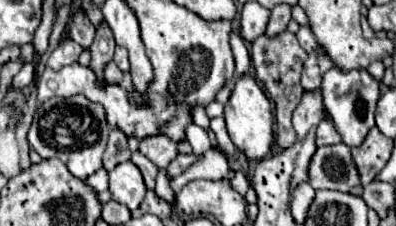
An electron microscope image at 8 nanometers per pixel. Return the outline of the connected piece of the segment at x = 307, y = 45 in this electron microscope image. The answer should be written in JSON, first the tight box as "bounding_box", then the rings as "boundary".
{"bounding_box":[297,27,317,51],"boundary":[[[301,27],[301,29],[297,31],[297,39],[299,39],[299,43],[301,43],[301,47],[303,47],[305,51],[313,51],[313,49],[317,47],[315,35],[313,35],[313,31],[311,31],[309,27]]]}

